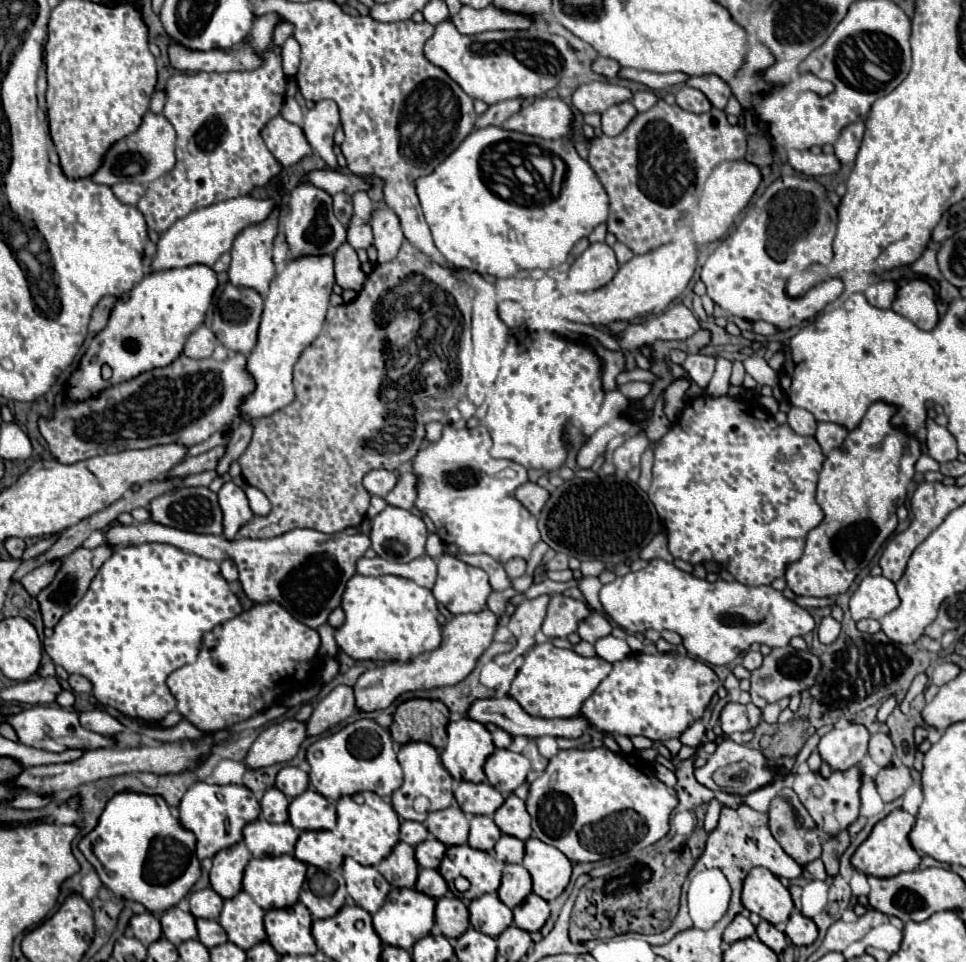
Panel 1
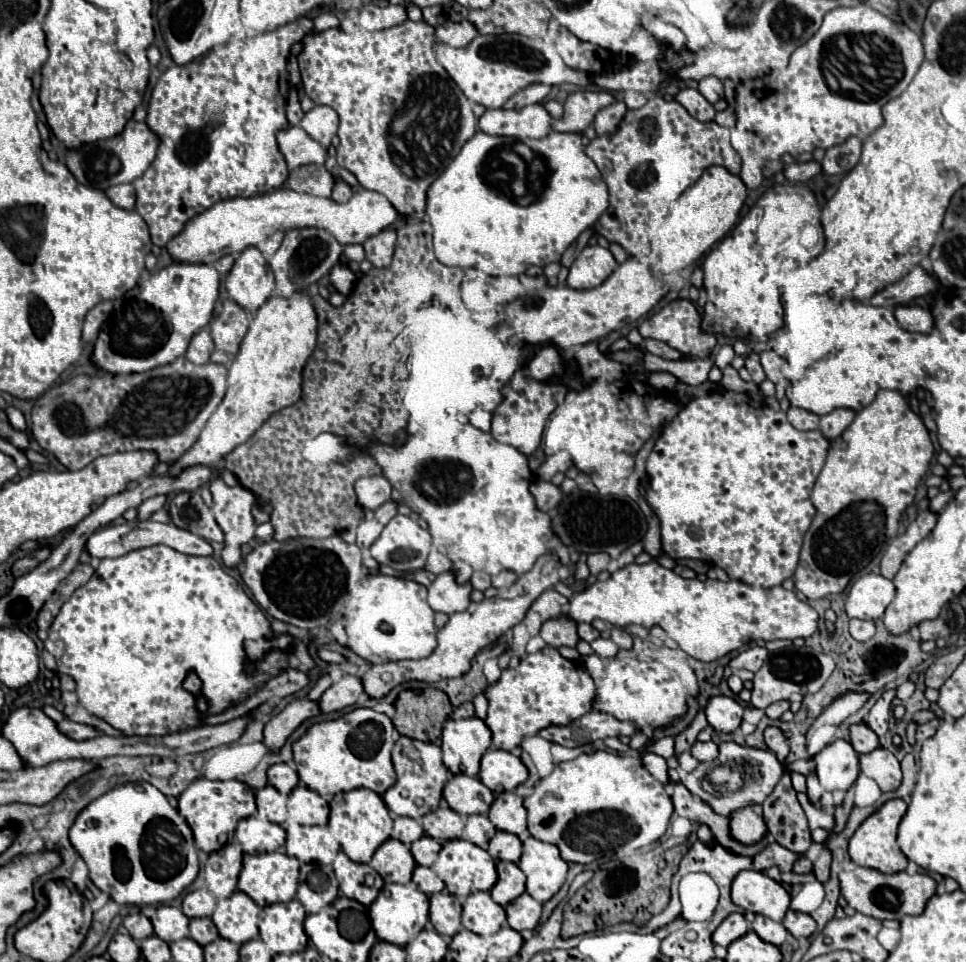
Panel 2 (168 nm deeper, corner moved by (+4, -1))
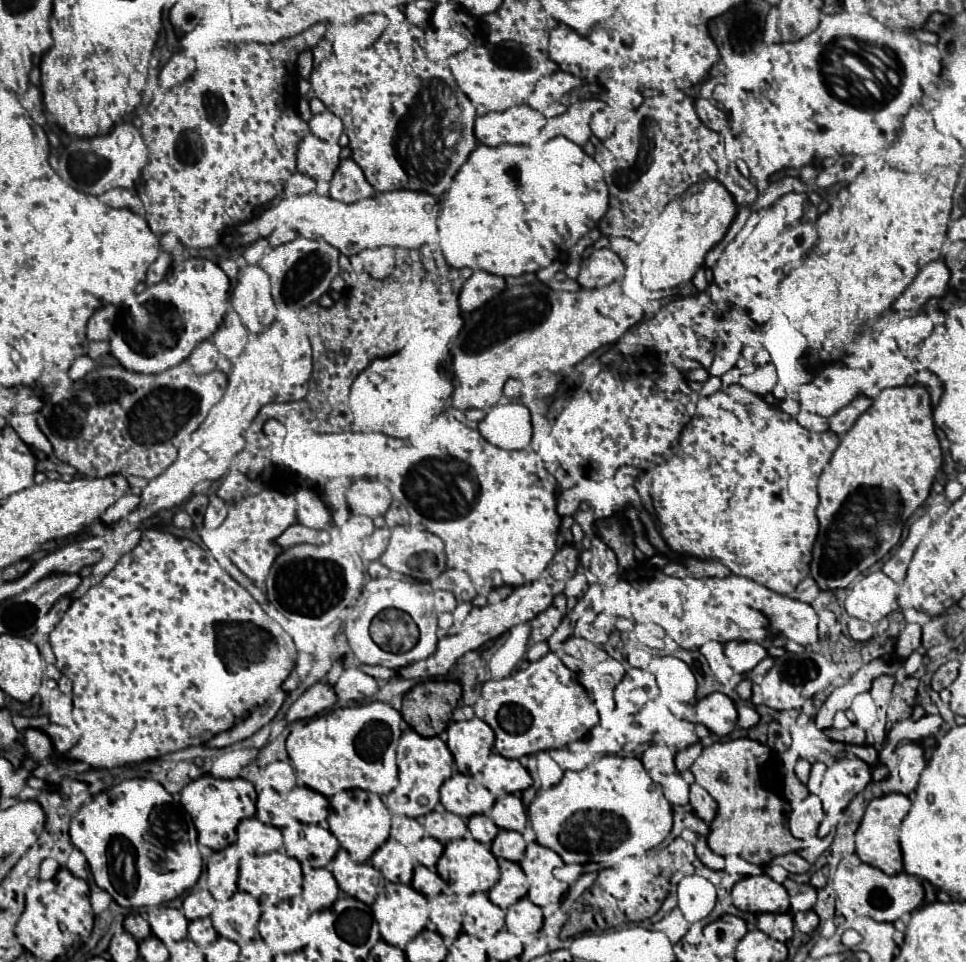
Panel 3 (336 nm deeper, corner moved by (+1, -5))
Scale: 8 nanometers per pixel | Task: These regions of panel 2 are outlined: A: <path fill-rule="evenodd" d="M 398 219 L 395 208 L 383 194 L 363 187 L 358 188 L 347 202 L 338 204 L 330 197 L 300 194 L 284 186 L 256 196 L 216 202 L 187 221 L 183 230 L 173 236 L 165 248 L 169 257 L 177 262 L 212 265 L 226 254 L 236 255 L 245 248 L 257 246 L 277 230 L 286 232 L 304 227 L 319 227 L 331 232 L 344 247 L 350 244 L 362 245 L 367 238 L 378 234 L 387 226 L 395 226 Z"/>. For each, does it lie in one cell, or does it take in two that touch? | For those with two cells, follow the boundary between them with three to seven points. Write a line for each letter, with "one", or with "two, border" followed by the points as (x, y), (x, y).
A: one

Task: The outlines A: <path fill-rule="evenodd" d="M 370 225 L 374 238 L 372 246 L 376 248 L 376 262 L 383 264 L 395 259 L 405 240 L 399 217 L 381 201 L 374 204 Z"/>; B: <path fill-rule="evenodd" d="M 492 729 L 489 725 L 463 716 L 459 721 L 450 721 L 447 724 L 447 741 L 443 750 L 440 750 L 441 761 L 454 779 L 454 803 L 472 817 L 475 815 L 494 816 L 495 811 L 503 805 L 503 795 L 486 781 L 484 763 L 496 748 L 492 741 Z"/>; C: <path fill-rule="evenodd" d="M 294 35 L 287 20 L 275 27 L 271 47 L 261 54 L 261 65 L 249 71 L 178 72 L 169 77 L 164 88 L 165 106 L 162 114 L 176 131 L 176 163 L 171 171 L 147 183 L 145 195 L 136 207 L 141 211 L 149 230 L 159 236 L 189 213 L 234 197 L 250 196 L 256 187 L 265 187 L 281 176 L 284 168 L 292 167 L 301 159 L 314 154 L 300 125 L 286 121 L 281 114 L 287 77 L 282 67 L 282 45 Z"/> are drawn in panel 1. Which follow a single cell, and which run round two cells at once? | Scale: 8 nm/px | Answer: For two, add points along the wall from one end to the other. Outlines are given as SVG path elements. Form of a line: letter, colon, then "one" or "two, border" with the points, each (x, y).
A: one
B: two, border (485, 781), (472, 782), (462, 779), (455, 783)
C: two, border (279, 115), (277, 114), (260, 131), (260, 134), (268, 150), (283, 168)

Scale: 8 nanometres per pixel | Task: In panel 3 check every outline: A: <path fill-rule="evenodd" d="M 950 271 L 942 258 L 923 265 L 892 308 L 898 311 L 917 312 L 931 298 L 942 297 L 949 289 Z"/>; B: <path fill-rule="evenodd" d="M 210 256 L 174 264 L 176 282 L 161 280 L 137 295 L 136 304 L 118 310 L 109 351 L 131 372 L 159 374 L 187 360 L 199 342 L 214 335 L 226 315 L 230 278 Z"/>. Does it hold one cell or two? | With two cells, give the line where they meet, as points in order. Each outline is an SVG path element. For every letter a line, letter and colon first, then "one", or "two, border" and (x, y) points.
A: one
B: one

